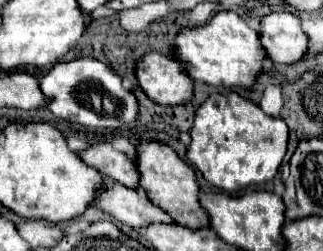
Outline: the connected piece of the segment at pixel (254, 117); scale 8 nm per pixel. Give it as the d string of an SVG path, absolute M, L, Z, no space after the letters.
M230 92L228 96L222 94L212 94L198 110L196 110L196 118L194 118L194 126L192 126L192 142L188 146L188 162L192 166L196 166L202 176L216 188L224 190L224 192L238 192L246 186L252 184L262 184L268 182L276 176L282 158L286 154L286 144L288 144L288 126L282 118L272 118L268 114L262 112L260 106L256 106L254 102L240 98L236 92Z

